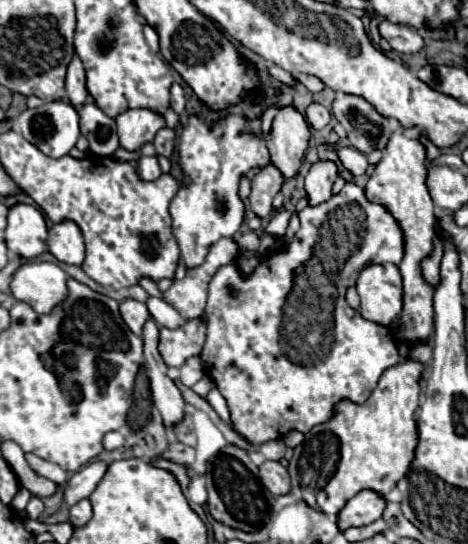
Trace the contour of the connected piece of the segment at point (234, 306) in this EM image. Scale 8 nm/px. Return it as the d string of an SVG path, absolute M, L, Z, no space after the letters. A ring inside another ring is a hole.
M346 184L336 196L332 196L330 200L322 202L322 206L306 206L304 210L300 210L300 230L294 234L294 238L290 242L286 242L286 246L282 246L284 250L278 250L278 252L272 252L268 256L262 256L258 266L252 270L252 274L244 276L240 270L238 270L238 260L232 260L230 264L218 268L218 272L214 274L214 278L210 280L210 294L208 294L208 304L206 304L206 310L204 310L204 318L206 318L206 344L200 352L200 360L204 364L204 370L206 374L214 380L216 388L222 392L222 396L226 398L228 402L228 408L230 408L230 416L232 416L232 422L234 422L234 430L240 432L250 444L254 446L260 446L268 440L278 440L282 438L284 434L288 434L290 430L298 430L298 432L308 432L310 428L314 428L316 424L322 424L326 422L332 412L334 412L334 404L348 398L356 404L362 404L366 402L366 398L370 396L370 392L374 390L374 386L378 384L380 376L384 374L384 370L388 370L390 366L398 364L402 360L400 352L398 352L398 342L394 338L394 332L388 330L386 326L380 326L376 322L370 322L366 318L362 318L360 312L352 310L348 304L346 304L346 288L354 286L356 284L356 278L358 274L362 272L362 268L366 268L368 264L386 264L386 262L392 262L392 264L400 264L402 262L402 254L404 254L404 238L402 238L402 228L398 226L398 222L394 222L394 216L390 214L390 210L386 210L386 206L378 206L376 202L370 202L366 198L366 190L358 184ZM304 274L306 276L306 284L292 284L292 278L294 276L300 276ZM230 288L236 288L238 290L238 296L230 296L228 290Z

